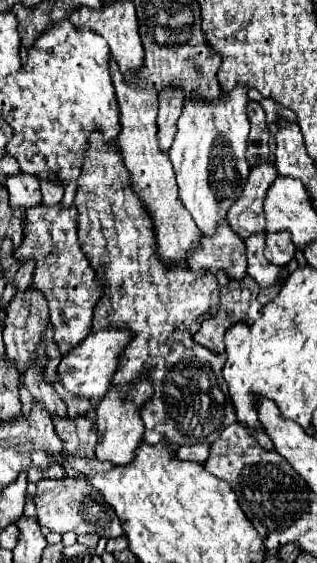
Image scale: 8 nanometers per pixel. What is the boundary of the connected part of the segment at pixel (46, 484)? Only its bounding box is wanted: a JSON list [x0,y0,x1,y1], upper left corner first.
[35,475,123,537]

